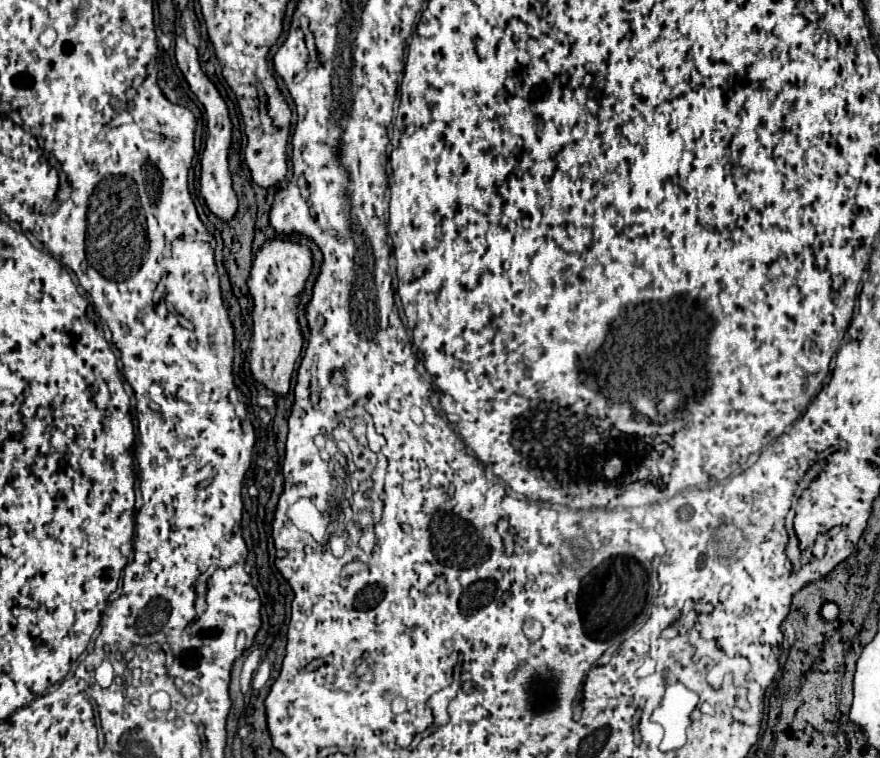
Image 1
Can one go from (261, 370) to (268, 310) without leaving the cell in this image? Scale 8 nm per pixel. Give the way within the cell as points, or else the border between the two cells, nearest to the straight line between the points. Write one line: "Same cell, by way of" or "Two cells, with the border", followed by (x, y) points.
Same cell, by way of (256, 357)

